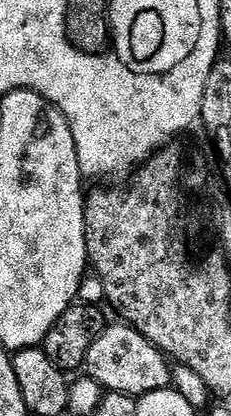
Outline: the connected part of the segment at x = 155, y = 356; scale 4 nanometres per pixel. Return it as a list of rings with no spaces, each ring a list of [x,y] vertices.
[[[125,321],[103,326],[101,333],[92,341],[84,371],[99,383],[103,392],[119,391],[131,397],[141,397],[170,387],[170,363],[163,351],[143,337],[135,327]]]

